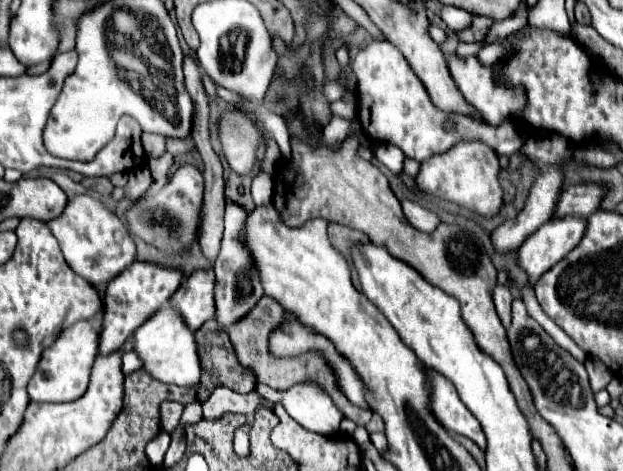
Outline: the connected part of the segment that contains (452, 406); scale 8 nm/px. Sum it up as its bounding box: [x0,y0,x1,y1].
[426,369,486,451]

